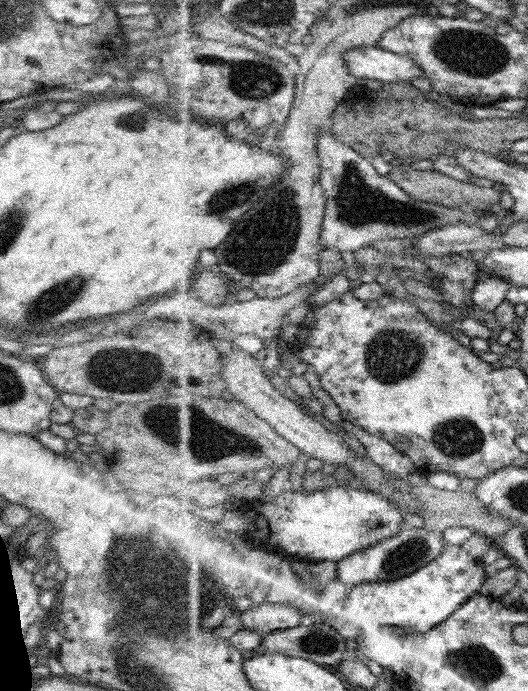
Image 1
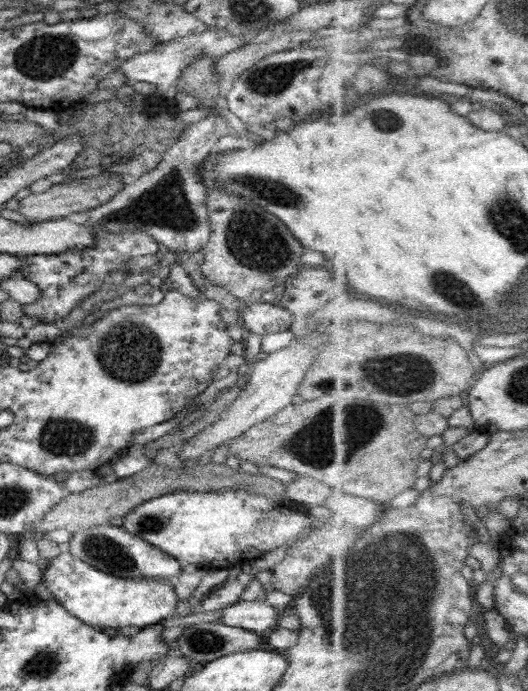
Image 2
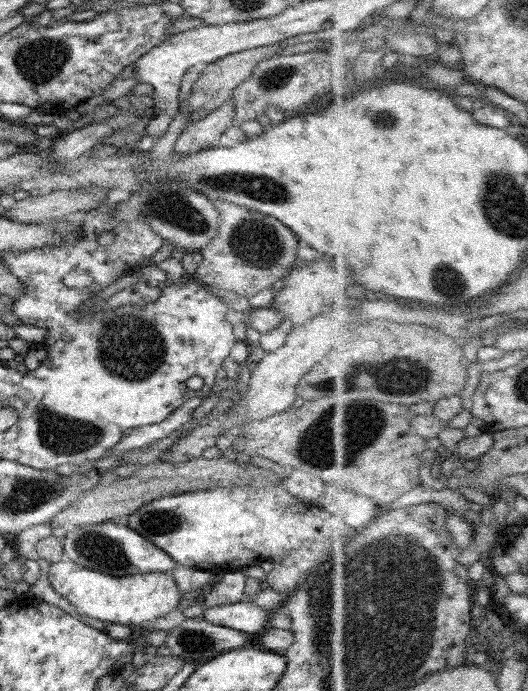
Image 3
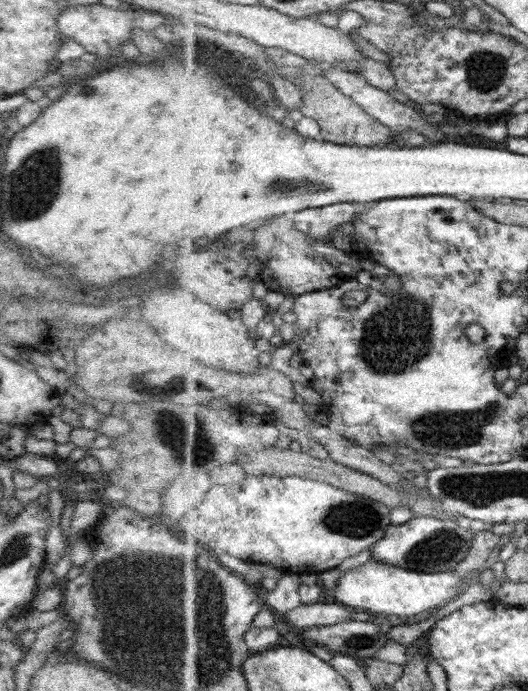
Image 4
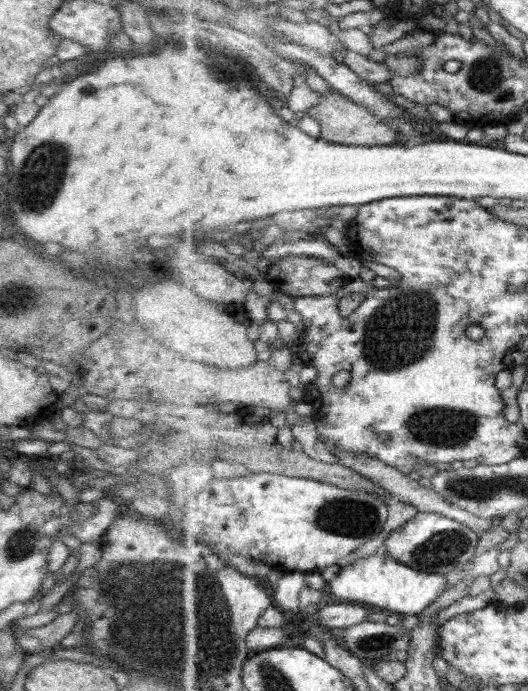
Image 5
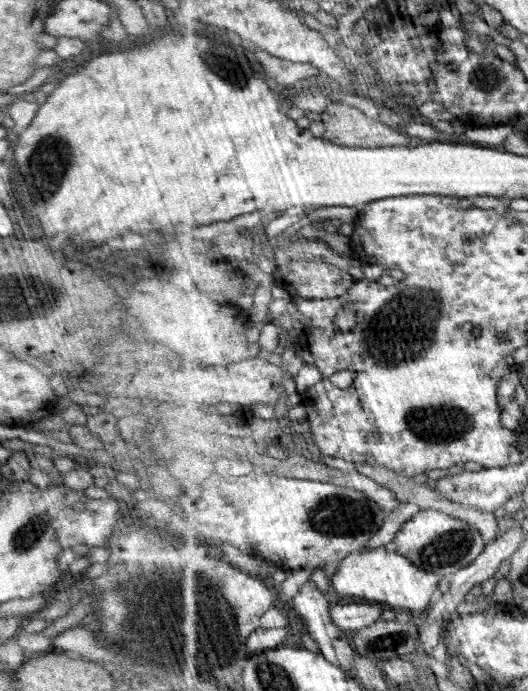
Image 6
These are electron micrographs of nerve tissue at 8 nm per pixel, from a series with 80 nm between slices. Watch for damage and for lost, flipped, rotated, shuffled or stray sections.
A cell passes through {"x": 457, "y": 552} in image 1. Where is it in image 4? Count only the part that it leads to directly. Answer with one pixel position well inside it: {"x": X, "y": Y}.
{"x": 389, "y": 591}

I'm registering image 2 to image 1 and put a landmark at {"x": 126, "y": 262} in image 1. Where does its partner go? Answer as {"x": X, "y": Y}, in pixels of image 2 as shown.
{"x": 396, "y": 264}

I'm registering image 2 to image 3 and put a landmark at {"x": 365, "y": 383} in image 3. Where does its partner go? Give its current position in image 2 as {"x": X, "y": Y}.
{"x": 365, "y": 383}

